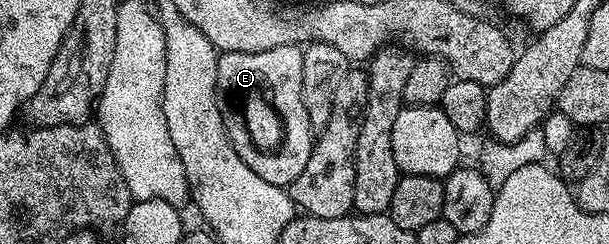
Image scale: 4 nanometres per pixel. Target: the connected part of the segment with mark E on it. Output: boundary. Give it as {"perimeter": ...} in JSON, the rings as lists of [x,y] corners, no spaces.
{"perimeter":[[[294,45],[266,52],[221,53],[216,60],[216,93],[234,152],[266,184],[285,188],[306,168],[314,141],[310,116],[302,104],[303,55],[303,49]]]}

